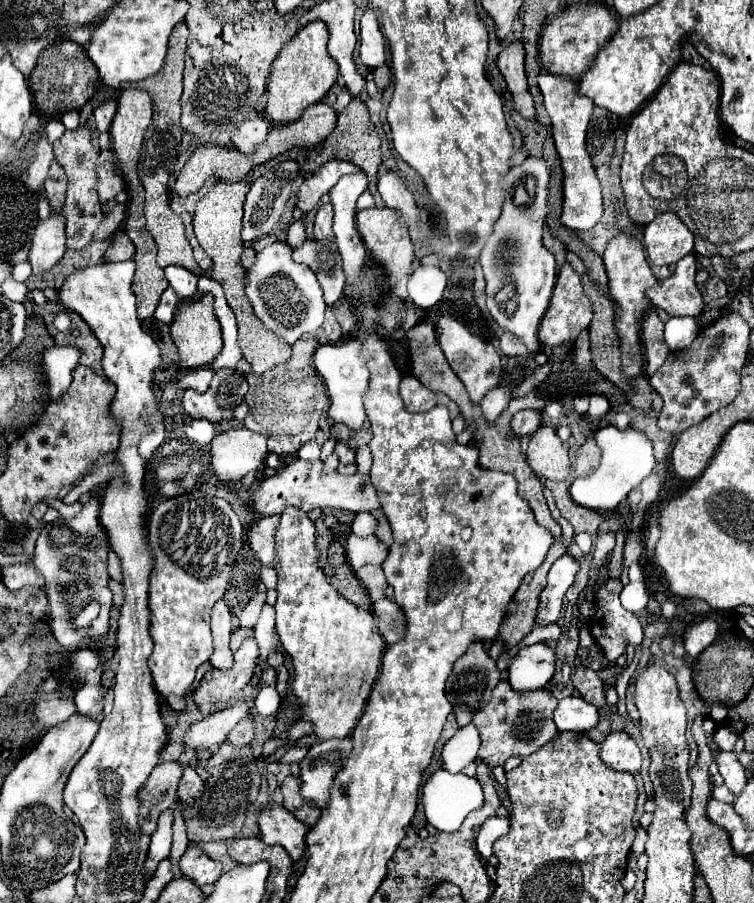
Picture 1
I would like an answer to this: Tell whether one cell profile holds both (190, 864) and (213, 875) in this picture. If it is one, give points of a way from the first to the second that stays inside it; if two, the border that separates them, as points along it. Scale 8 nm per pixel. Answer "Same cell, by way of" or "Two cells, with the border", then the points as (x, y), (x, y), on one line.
Same cell, by way of (198, 864)

